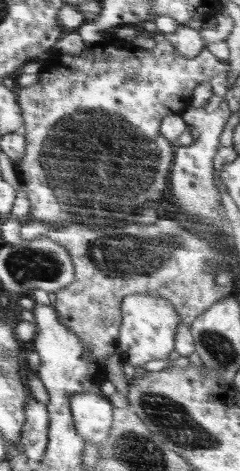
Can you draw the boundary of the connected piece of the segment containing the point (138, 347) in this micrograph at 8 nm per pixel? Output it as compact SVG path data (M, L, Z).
M149 293L132 294L123 300L123 325L120 327L119 355L131 365L145 365L153 359L165 359L173 351L173 335L181 323L181 315L173 303L163 296Z

